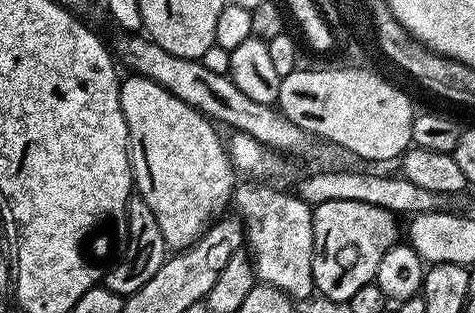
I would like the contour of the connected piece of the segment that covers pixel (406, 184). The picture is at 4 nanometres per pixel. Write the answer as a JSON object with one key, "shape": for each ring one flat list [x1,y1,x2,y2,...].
{"shape":[[321,169,311,177,303,178,296,187,294,194,299,199,314,207,325,201,359,200,363,204,377,205,387,211,402,215,423,214,425,212,446,211,454,208,456,198,447,193,433,193,432,190,422,189,419,185,404,178,402,175,389,177,371,173,355,173,353,169]]}

